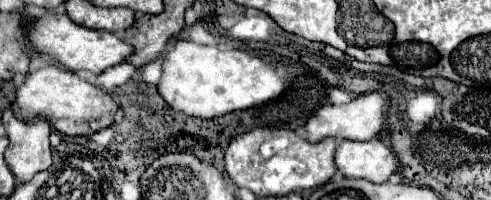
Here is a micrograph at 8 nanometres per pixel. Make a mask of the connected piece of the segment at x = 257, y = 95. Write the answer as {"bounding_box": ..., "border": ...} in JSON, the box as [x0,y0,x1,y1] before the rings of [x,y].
{"bounding_box":[157,39,285,119],"border":[[[179,39],[163,57],[163,73],[157,89],[171,109],[199,119],[213,119],[273,101],[285,91],[285,83],[271,65],[255,55]]]}

